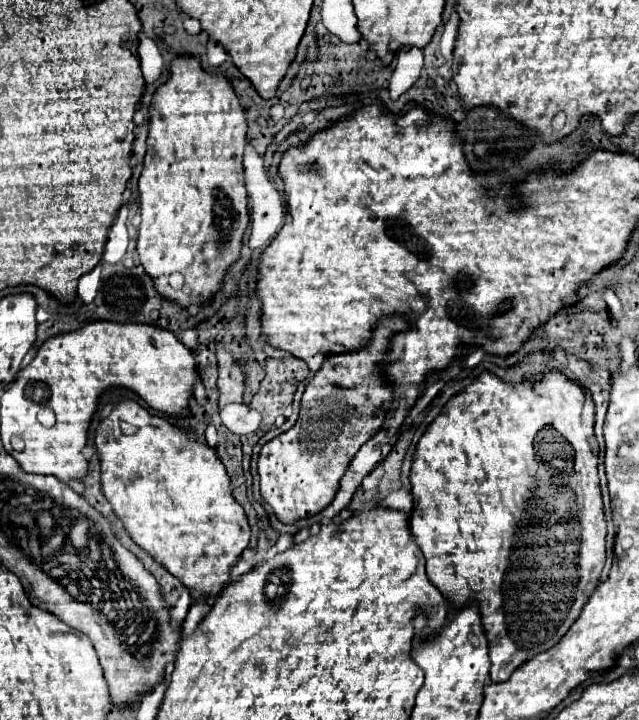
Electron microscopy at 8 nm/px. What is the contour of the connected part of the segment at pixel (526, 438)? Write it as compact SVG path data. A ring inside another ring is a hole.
M551 369L543 371L539 379L523 379L519 383L505 383L501 377L497 377L491 371L483 371L463 393L453 395L443 411L435 417L435 421L427 427L423 437L417 443L415 459L411 465L411 493L413 493L413 511L409 517L411 533L415 537L415 543L423 551L427 559L427 577L429 581L457 607L467 605L469 601L479 601L479 611L483 617L485 635L489 639L489 659L491 659L491 681L505 681L509 675L527 659L533 655L551 649L573 625L573 621L579 617L583 605L595 591L599 583L601 569L605 565L605 513L603 513L603 499L601 499L601 487L599 487L599 449L593 435L593 423L595 423L595 403L591 399L591 393L585 391L579 383L571 381L565 373Z

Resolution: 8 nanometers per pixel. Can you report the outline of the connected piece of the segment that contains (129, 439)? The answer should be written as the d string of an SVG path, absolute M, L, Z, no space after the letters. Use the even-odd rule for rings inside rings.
M119 397L119 399L113 403L111 415L99 421L97 431L95 431L95 449L97 449L97 455L99 455L99 461L101 461L101 489L103 489L103 495L105 495L107 501L111 503L115 515L121 519L121 523L123 523L123 527L127 529L127 533L131 535L131 539L133 539L141 549L145 549L155 561L159 561L169 573L173 573L177 579L181 579L181 583L183 583L185 587L191 589L193 597L209 597L209 595L219 593L219 589L221 589L221 587L227 583L227 579L229 579L231 567L237 563L241 551L249 545L249 535L251 535L251 531L249 531L249 523L247 523L247 517L245 517L243 507L233 499L227 469L225 469L225 465L221 463L221 459L217 457L215 449L209 447L203 439L199 439L195 433L173 425L167 417L149 415L149 411L147 411L145 407L141 407L135 399L129 399L129 397Z

